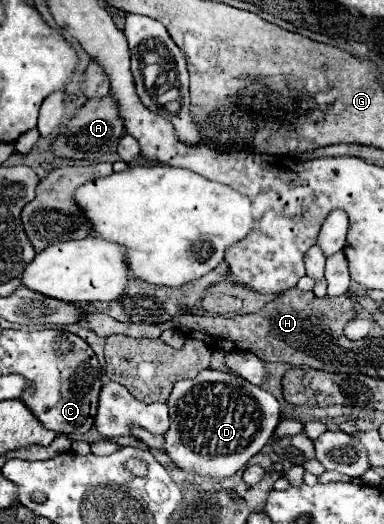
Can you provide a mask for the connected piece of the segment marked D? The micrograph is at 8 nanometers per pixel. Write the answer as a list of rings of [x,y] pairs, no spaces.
[[[206,369],[194,379],[178,381],[168,407],[170,429],[164,433],[164,451],[176,467],[202,477],[222,479],[240,471],[272,439],[280,423],[276,397],[228,371]]]

